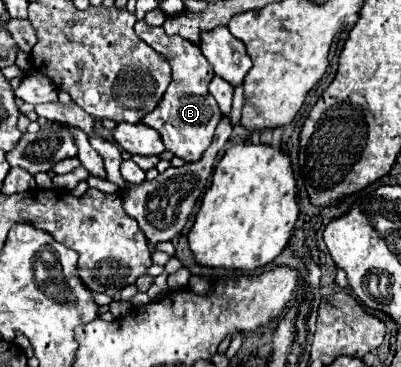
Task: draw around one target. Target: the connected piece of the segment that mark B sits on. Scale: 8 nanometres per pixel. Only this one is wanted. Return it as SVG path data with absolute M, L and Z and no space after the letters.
M137 20L135 32L145 44L149 44L153 50L165 56L169 64L173 66L173 80L163 100L151 114L143 118L143 124L155 128L163 136L165 148L171 150L175 156L183 158L185 162L197 162L201 154L209 148L209 144L213 142L215 128L223 116L217 102L207 90L213 78L213 68L195 44L183 40L181 36L167 36L161 26L155 28L155 26L145 24L145 20Z

